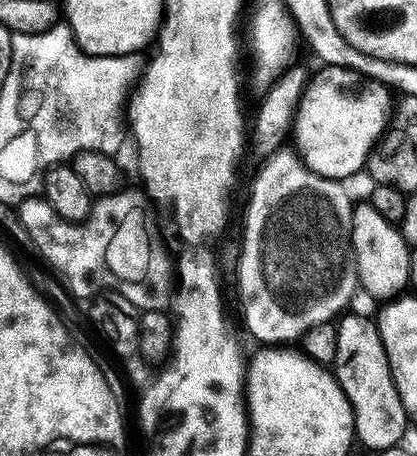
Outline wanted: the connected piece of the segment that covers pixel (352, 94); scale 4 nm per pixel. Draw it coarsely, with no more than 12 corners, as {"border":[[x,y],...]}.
{"border":[[322,66],[298,99],[292,144],[346,182],[392,120],[392,92]]}

